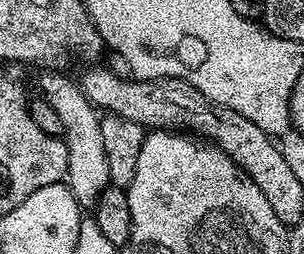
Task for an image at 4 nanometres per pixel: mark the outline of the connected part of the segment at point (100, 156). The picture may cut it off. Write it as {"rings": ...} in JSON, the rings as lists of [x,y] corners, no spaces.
{"rings":[[[45,72],[41,78],[40,97],[47,100],[47,104],[51,104],[51,108],[55,108],[55,112],[59,112],[59,116],[63,119],[63,128],[65,147],[67,148],[67,172],[65,173],[65,182],[71,192],[74,194],[75,200],[81,208],[92,208],[97,205],[99,196],[110,185],[109,173],[107,172],[107,152],[103,149],[103,132],[101,131],[102,115],[96,106],[87,100],[87,96],[81,90],[80,85],[76,81],[73,82],[67,75],[61,74],[65,72]]]}

